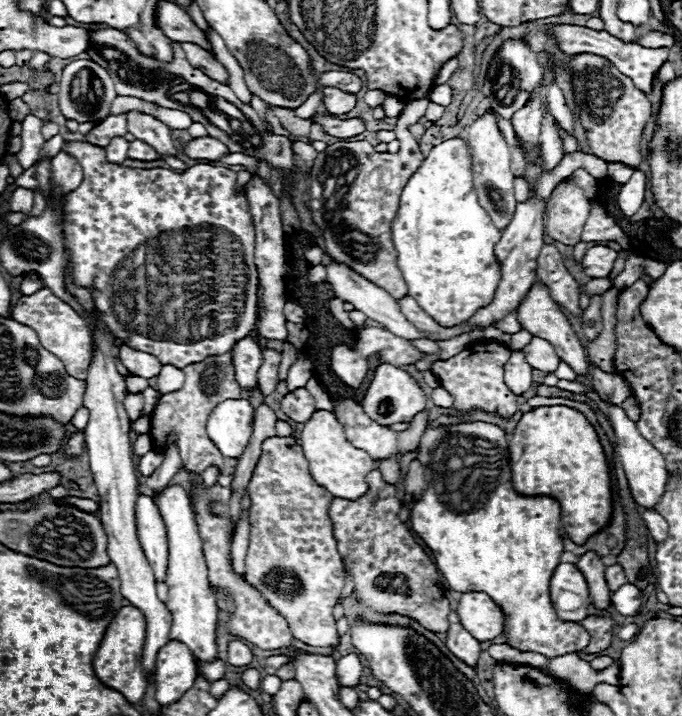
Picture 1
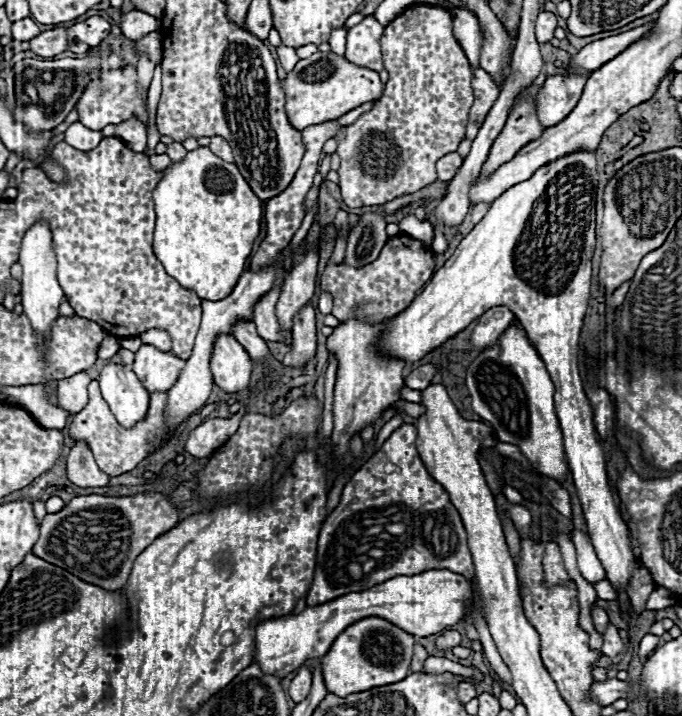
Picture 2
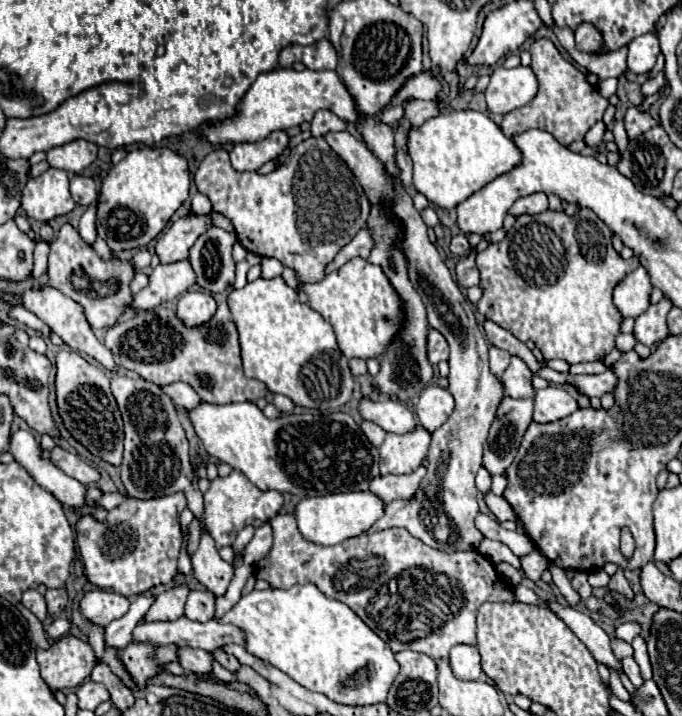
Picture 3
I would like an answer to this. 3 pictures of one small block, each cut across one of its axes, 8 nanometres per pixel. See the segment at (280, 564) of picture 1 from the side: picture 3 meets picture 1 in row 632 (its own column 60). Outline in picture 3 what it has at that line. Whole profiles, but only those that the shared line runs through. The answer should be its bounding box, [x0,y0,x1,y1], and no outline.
[2,286,120,372]

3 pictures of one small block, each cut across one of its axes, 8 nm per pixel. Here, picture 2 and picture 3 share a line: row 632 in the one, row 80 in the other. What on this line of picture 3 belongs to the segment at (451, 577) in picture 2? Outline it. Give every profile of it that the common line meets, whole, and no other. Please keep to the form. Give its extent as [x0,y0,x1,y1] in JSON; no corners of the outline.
[196,68,440,146]

